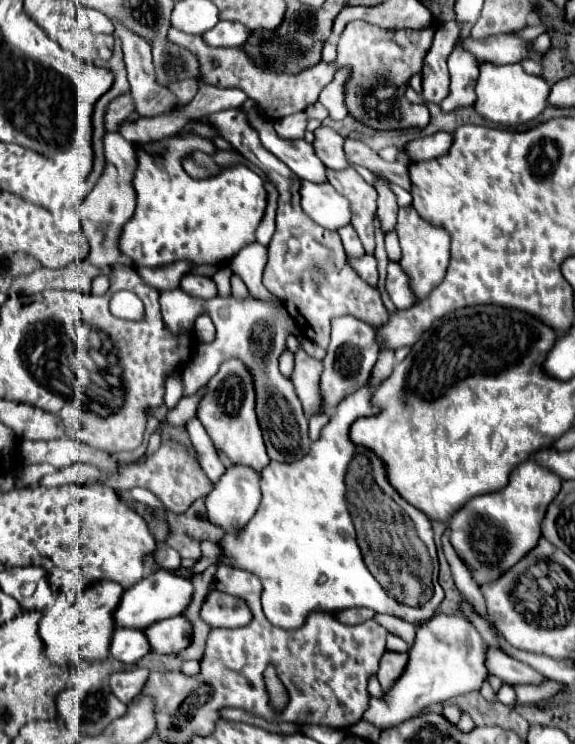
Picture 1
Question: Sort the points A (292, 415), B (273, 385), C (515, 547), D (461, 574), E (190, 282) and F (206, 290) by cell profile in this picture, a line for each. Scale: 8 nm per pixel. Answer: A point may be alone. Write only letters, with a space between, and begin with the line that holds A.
A B
C
D
E F

